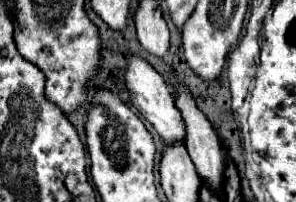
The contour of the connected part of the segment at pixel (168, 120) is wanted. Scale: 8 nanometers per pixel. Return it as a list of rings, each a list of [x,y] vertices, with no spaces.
[[[130,54],[128,62],[126,62],[126,70],[124,70],[124,80],[126,80],[126,88],[130,92],[132,104],[154,126],[154,130],[160,134],[160,138],[166,144],[176,142],[176,140],[184,142],[184,122],[182,122],[182,116],[180,116],[178,108],[174,106],[172,92],[170,92],[168,84],[164,82],[164,78],[142,56]]]

